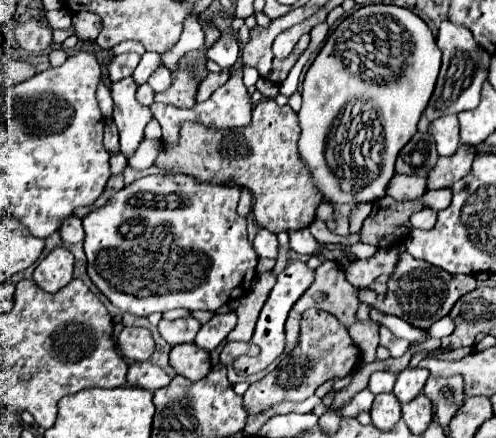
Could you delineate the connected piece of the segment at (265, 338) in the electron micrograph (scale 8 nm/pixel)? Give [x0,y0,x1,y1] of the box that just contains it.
[236,260,314,376]

